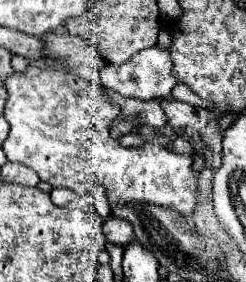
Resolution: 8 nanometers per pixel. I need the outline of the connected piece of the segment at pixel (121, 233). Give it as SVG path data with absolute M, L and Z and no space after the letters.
M110 213L110 217L104 219L102 223L102 231L106 235L106 241L116 243L120 247L126 247L132 239L134 239L134 231L130 227L130 223L126 223L126 219L118 219L116 215Z

